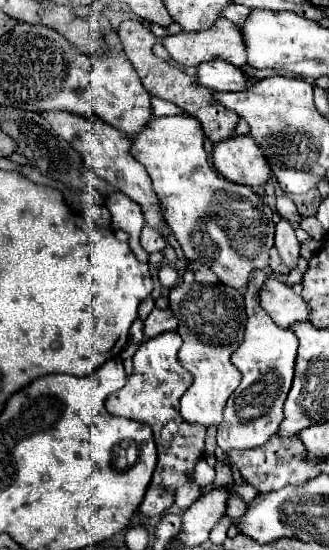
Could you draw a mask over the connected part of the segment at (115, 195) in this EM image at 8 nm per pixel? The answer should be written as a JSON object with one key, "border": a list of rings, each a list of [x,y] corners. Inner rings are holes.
{"border":[[[112,192],[108,196],[104,196],[104,206],[110,210],[112,214],[112,230],[126,230],[130,234],[130,248],[136,258],[140,258],[142,262],[148,260],[148,254],[142,250],[140,246],[140,230],[144,228],[144,218],[140,212],[140,206],[136,202],[132,202],[128,196],[124,196],[122,192]]]}

